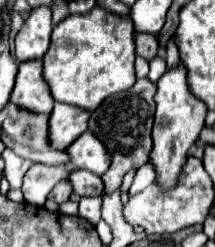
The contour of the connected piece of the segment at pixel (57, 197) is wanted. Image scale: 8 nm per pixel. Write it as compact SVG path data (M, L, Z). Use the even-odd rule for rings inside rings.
M60 182L52 192L50 192L50 200L54 200L56 204L62 204L62 202L66 202L68 198L70 198L70 194L72 194L72 186L70 186L70 182Z

